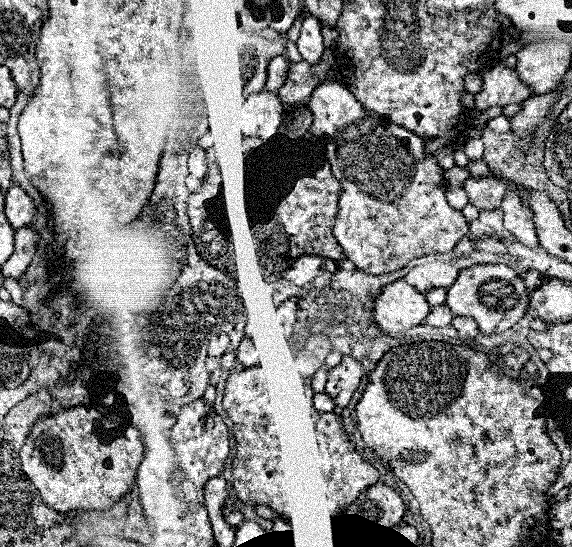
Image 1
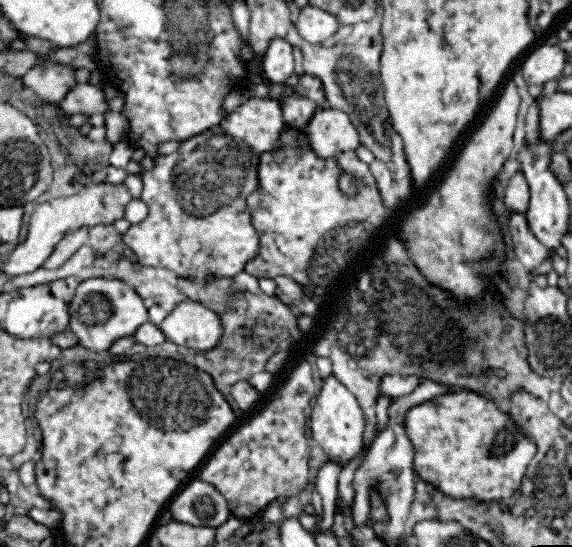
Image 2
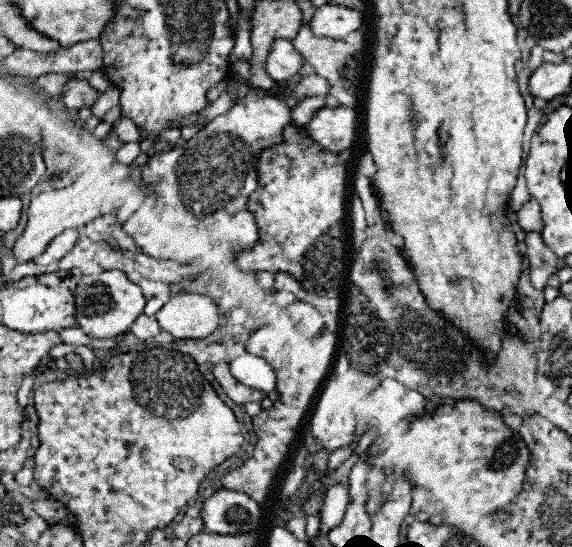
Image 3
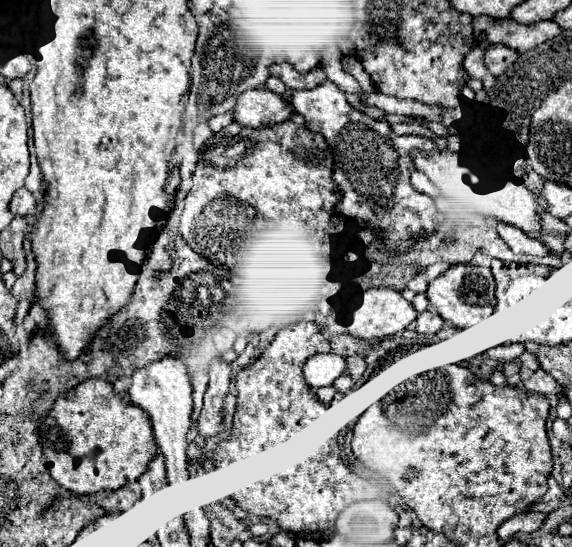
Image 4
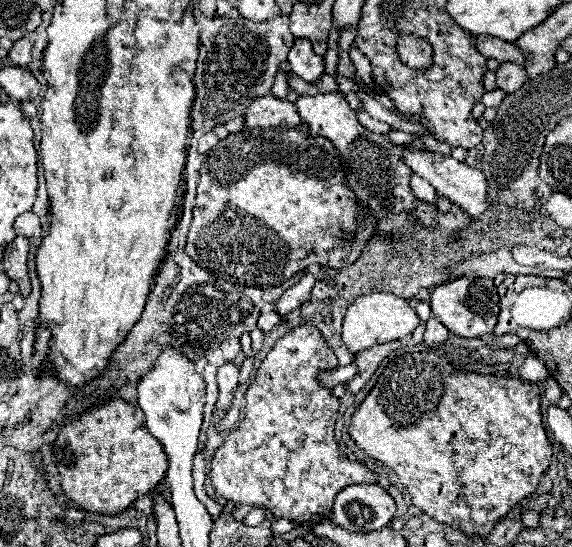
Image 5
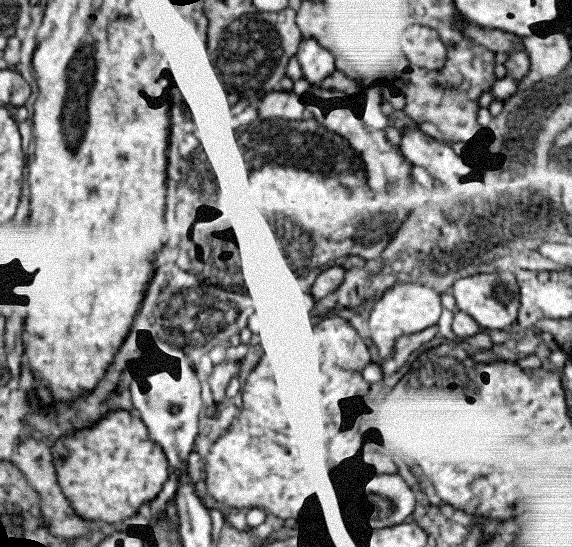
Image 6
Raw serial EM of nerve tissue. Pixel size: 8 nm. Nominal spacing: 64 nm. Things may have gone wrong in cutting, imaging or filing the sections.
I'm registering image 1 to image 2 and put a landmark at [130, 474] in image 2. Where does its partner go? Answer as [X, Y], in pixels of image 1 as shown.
[466, 457]

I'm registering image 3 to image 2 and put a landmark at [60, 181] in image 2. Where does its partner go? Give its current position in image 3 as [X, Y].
[58, 173]

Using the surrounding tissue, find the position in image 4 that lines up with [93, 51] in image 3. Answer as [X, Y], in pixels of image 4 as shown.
[478, 25]

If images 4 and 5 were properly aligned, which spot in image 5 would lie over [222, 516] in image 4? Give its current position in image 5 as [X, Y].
[216, 505]

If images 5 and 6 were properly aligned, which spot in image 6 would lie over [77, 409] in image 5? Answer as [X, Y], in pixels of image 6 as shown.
[71, 413]

